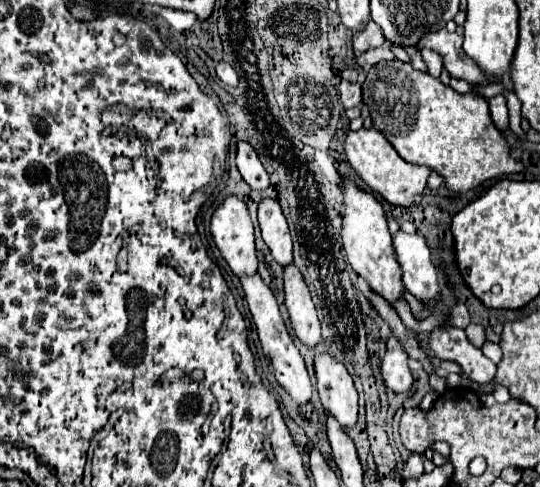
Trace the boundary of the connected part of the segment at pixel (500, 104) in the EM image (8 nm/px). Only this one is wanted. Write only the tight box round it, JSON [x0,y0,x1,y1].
[488,95,508,131]

